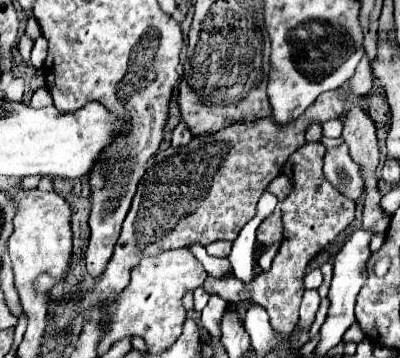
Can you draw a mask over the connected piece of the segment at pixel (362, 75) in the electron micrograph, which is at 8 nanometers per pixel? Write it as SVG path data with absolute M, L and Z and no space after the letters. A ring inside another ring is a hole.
M366 55L362 57L362 61L358 63L356 67L356 73L348 79L348 91L358 95L358 97L364 97L370 89L372 89L372 83L374 83L374 77L372 77L372 69L370 69L370 63L366 61Z

